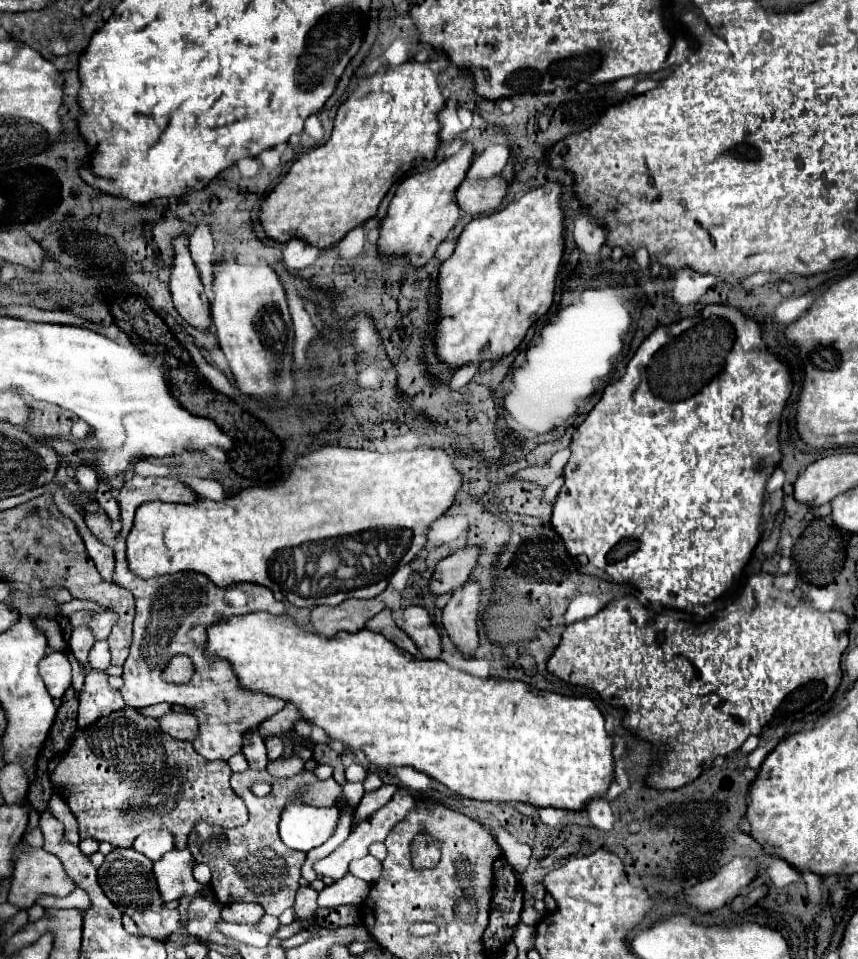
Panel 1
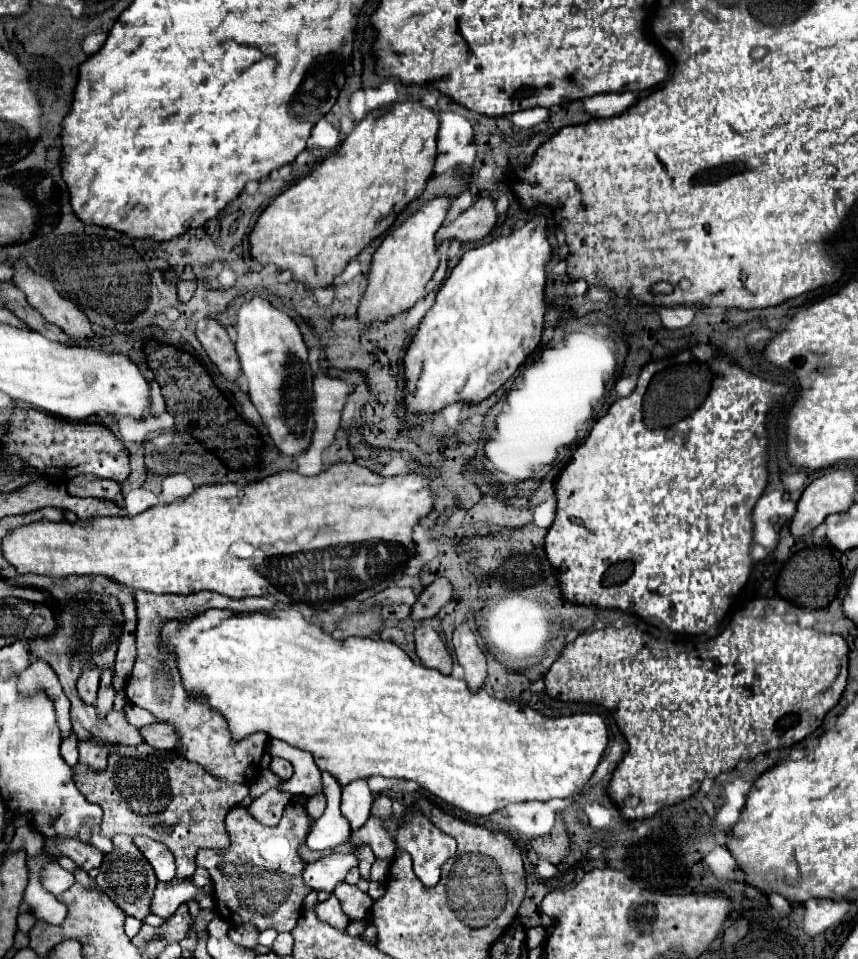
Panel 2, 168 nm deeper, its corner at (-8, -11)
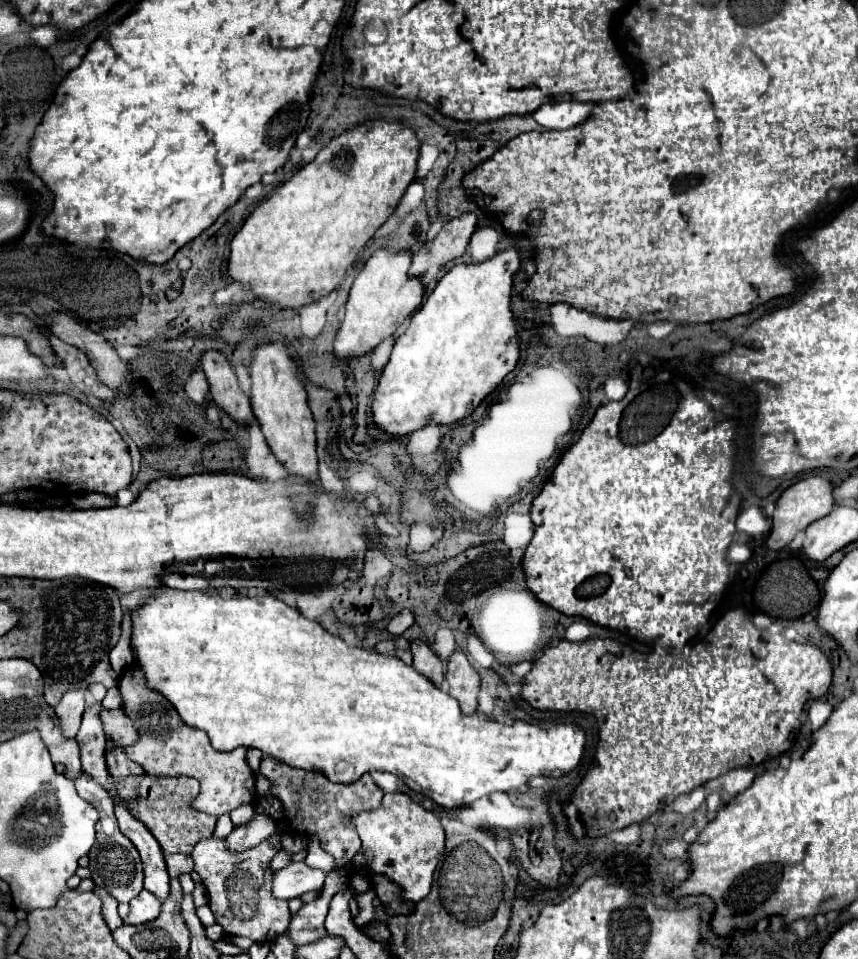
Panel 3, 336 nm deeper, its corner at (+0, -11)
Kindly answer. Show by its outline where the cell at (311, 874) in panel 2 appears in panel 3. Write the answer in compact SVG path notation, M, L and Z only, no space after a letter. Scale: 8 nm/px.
M296 861L290 863L288 867L276 871L276 879L274 879L274 895L280 899L292 899L292 897L300 897L308 891L320 891L324 885L326 873L314 867L308 867L304 861Z

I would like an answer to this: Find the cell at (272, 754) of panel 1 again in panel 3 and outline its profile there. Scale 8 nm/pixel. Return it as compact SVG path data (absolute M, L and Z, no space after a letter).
M272 757L262 759L260 773L266 775L274 783L270 795L278 797L284 805L286 819L282 821L282 825L284 825L286 833L290 831L290 833L298 833L298 835L304 835L304 833L320 835L322 849L328 851L334 859L350 861L358 853L362 841L352 827L352 815L378 809L382 795L384 795L372 781L372 775L362 775L352 785L334 785L320 773L294 769Z

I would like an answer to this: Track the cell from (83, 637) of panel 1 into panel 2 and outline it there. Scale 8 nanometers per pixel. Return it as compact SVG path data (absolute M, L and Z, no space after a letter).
M88 669L82 673L78 679L78 695L84 703L92 705L96 701L96 691L98 691L98 681L100 681L100 669Z

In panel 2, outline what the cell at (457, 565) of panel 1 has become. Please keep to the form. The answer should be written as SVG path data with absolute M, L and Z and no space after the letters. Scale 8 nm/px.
M436 579L428 585L412 605L412 619L422 621L438 615L438 611L452 599L452 585L448 579Z

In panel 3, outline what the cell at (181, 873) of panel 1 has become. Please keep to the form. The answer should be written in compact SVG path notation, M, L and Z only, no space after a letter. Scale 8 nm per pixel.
M142 889L140 895L130 901L130 915L128 915L126 923L130 923L130 925L148 923L148 921L156 919L160 913L162 913L162 901L156 899L156 895L152 895L150 891Z

